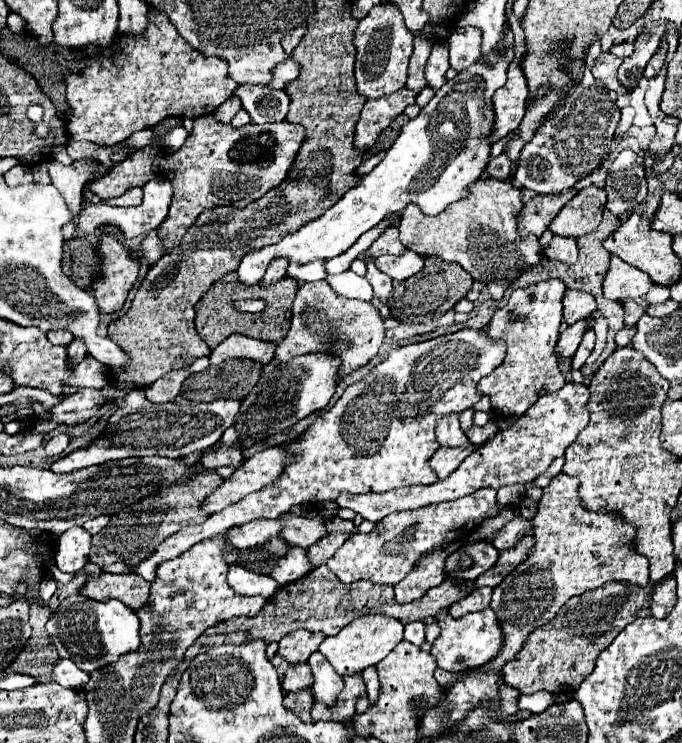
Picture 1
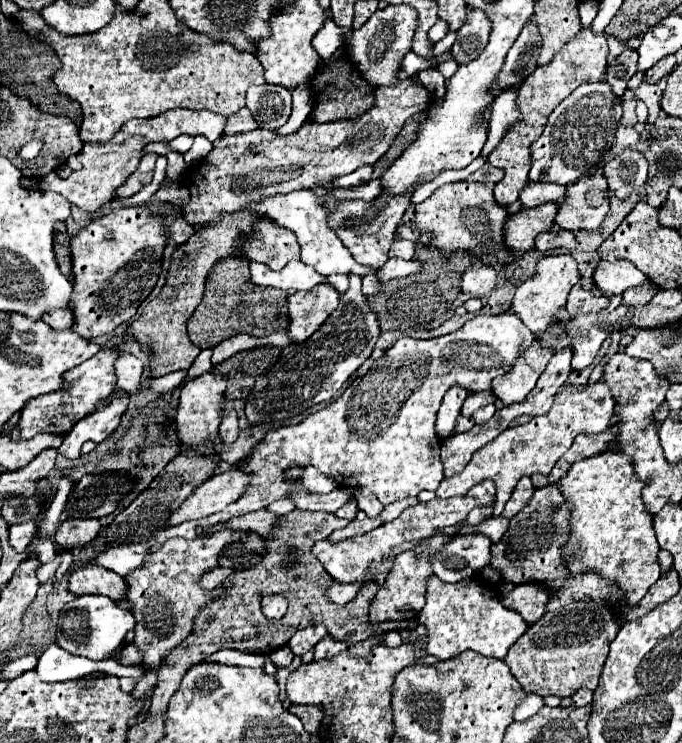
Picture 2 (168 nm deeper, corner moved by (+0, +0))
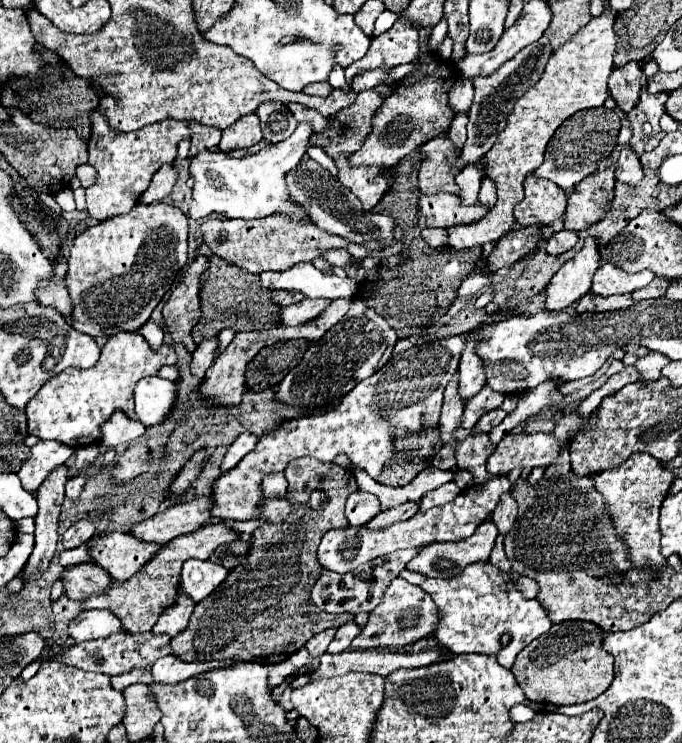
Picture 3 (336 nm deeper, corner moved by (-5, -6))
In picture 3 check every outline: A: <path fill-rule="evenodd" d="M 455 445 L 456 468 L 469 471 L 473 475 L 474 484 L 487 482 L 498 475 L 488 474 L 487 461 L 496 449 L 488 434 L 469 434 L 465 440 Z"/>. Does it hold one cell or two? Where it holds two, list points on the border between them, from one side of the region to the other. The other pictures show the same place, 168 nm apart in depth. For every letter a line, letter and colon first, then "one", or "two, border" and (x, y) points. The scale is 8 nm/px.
A: one

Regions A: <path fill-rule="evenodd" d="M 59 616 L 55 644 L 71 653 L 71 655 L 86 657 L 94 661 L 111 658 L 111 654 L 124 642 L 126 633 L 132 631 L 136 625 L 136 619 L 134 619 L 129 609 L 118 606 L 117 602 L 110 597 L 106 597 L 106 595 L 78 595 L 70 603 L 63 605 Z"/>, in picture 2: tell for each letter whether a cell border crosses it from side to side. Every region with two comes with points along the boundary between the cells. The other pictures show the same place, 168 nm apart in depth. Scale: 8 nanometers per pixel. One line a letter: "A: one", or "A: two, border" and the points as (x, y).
A: one

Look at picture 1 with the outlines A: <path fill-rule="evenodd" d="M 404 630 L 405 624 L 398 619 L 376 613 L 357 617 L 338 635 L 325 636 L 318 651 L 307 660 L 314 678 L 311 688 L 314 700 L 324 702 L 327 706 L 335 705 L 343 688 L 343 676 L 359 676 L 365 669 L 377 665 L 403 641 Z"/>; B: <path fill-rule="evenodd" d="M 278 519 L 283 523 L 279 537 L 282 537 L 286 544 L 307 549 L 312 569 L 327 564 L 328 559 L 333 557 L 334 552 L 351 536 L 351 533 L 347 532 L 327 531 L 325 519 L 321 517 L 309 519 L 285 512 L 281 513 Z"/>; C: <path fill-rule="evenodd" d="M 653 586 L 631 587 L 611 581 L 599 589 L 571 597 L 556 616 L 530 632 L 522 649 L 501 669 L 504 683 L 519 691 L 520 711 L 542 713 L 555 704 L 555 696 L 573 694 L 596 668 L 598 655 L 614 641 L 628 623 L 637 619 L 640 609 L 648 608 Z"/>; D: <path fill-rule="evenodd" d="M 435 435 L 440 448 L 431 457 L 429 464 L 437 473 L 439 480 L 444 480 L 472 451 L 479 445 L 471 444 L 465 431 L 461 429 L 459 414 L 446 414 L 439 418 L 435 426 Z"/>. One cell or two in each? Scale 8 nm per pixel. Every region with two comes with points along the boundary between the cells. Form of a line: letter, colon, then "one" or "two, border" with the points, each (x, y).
A: two, border (318, 651), (331, 664), (342, 676)
B: two, border (328, 532), (317, 540), (307, 549)
C: two, border (519, 693), (547, 690), (554, 696)
D: two, border (471, 444), (465, 447), (446, 444), (441, 446)

